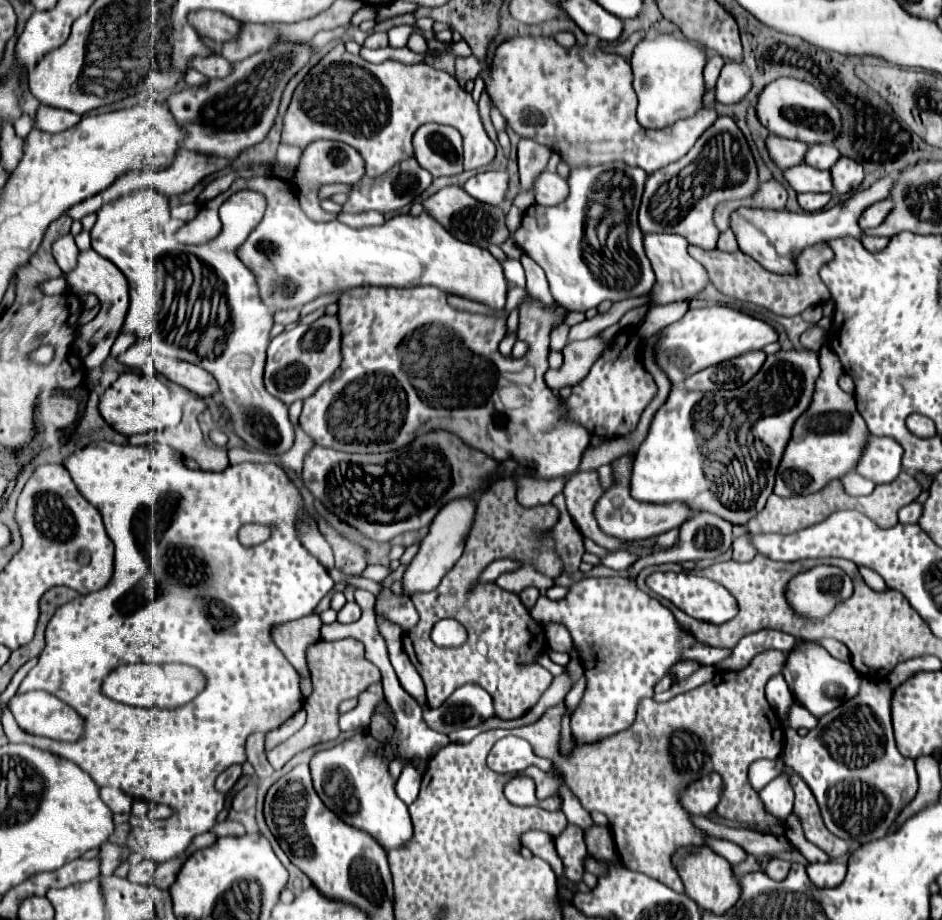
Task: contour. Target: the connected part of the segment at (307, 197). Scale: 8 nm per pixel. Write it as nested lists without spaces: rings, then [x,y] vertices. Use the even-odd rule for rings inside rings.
[[[317,140],[313,144],[309,144],[303,154],[301,154],[301,162],[297,166],[295,178],[293,178],[293,188],[299,194],[299,202],[303,212],[311,218],[311,220],[331,220],[333,216],[329,216],[327,212],[321,214],[321,206],[319,206],[319,198],[317,192],[323,184],[337,184],[337,182],[357,182],[361,180],[365,174],[365,162],[361,158],[361,154],[351,148],[345,142],[331,142],[331,140]]]

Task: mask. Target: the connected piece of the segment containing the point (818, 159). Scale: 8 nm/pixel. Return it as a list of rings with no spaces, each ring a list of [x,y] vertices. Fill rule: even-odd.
[[[813,144],[805,152],[805,164],[819,170],[829,170],[839,160],[839,156],[841,154],[833,144]]]

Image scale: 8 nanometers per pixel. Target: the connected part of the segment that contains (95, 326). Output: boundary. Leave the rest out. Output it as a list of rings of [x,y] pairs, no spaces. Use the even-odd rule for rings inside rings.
[[[95,250],[79,252],[77,266],[67,274],[67,282],[77,294],[95,294],[101,304],[99,316],[95,320],[91,320],[89,324],[85,324],[83,328],[79,328],[79,332],[77,332],[79,338],[83,338],[91,344],[97,344],[109,332],[121,330],[121,326],[123,326],[121,320],[125,320],[125,312],[129,308],[129,286],[127,286],[125,276],[115,268],[115,264],[111,264],[109,260],[99,256]]]

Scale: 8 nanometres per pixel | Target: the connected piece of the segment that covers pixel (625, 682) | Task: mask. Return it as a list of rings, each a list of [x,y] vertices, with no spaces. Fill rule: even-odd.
[[[627,576],[583,578],[557,602],[539,596],[531,616],[539,624],[563,624],[585,668],[585,694],[571,714],[571,734],[577,744],[595,744],[627,730],[635,722],[639,702],[653,698],[655,684],[667,674],[671,664],[695,658],[701,664],[717,666],[731,654],[727,648],[709,648],[693,640],[657,598],[641,592],[637,582]]]

